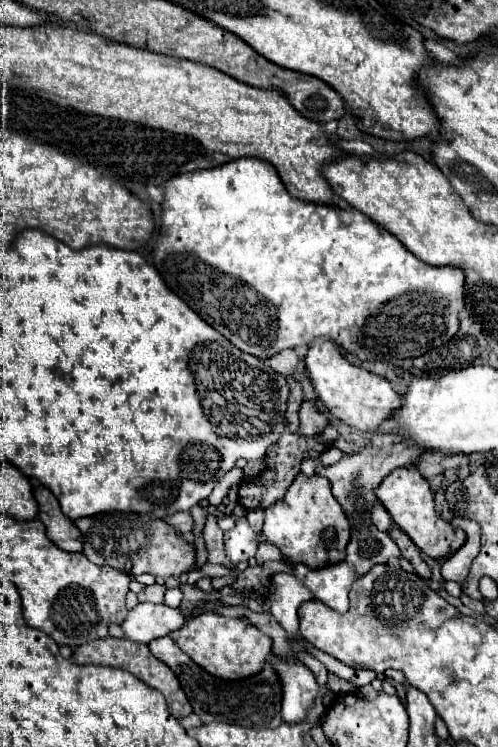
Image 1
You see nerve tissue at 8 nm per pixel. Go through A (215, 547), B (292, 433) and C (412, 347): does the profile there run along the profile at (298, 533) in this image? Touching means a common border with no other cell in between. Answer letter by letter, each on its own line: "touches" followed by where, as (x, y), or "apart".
A: apart
B: touches (285, 493)
C: apart

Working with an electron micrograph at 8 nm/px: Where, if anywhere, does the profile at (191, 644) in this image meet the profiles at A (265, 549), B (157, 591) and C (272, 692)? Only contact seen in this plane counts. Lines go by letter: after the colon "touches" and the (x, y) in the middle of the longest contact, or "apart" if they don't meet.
A: apart
B: apart
C: touches (208, 671)

